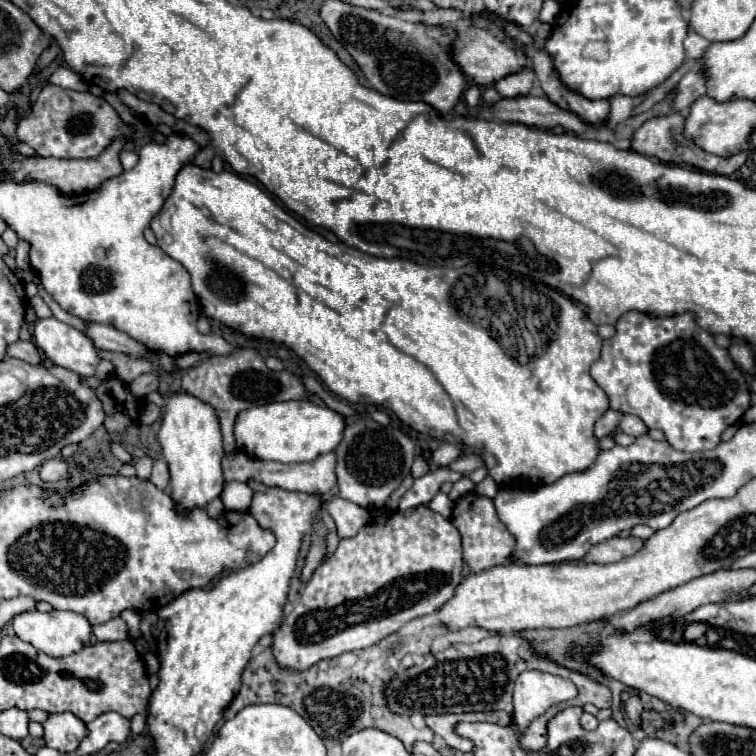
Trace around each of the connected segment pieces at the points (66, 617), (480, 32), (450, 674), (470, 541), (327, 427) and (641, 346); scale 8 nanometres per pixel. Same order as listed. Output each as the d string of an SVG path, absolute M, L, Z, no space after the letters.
M27 611L19 613L13 619L13 631L15 635L31 643L37 651L43 651L51 657L65 657L81 651L89 641L91 641L91 625L83 615L75 615L73 611L51 611L51 613L41 613L41 611Z
M439 7L425 9L423 13L425 13L427 25L445 23L447 27L455 29L457 41L453 45L453 59L455 59L455 63L459 63L463 73L467 77L471 77L475 83L491 85L491 83L497 83L499 79L519 73L527 67L527 57L521 55L519 47L515 47L515 43L495 23L489 23L487 19L473 19L473 17L457 13L453 9L439 9Z
M491 635L481 639L479 643L453 643L445 651L425 655L423 663L413 665L411 669L401 669L399 675L387 687L387 703L391 711L409 715L441 715L441 713L469 713L469 711L505 711L511 713L511 691L513 683L523 671L545 671L565 679L571 679L579 695L567 703L553 705L547 713L535 719L525 735L521 737L521 745L529 751L539 751L547 743L547 723L567 707L581 707L585 703L593 703L597 709L611 707L611 691L603 689L599 683L589 681L585 675L573 673L565 667L555 665L549 659L535 657L529 651L529 645L517 635Z
M467 493L455 501L451 523L459 529L463 537L463 561L469 565L471 571L481 573L497 565L507 565L515 561L515 535L499 521L493 501L489 497L481 497L477 493Z
M283 401L239 411L233 435L237 449L249 457L279 463L307 463L331 453L343 437L343 427L345 421L341 415L329 407L321 407L311 401Z
M627 311L627 313L623 313L623 315L617 319L617 323L615 323L615 335L603 341L603 353L601 353L601 357L591 365L591 377L593 377L595 383L607 393L607 397L609 397L609 407L611 407L611 409L621 411L621 413L629 413L629 415L637 415L637 417L645 423L645 427L663 431L667 443L669 443L671 447L675 447L677 451L689 451L689 453L693 453L693 451L703 451L703 449L715 449L715 447L719 445L719 441L721 441L721 433L723 433L729 425L737 423L737 421L743 417L743 413L747 411L747 407L751 405L749 387L747 387L747 383L745 383L741 371L739 371L737 365L729 359L727 349L719 347L719 345L715 343L713 335L711 335L709 331L705 331L705 329L697 323L695 313L681 313L681 315L671 315L671 317L647 315L647 313L639 313L639 311Z

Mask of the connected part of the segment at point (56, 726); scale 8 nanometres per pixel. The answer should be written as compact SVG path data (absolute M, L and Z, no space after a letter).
M51 713L41 725L45 731L45 745L63 753L75 751L83 735L87 735L85 723L81 719L75 719L75 715L67 713Z

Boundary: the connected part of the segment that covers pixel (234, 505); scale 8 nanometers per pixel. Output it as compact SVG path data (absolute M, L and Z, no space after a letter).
M227 483L223 493L221 493L221 499L225 503L225 509L227 511L247 511L249 505L251 505L251 499L253 499L253 489L247 485L247 483Z

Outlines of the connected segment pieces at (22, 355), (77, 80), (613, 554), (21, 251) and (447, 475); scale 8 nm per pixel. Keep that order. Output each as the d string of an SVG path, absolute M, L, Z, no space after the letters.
M17 341L7 349L9 357L17 357L21 361L27 361L31 365L43 365L45 357L39 353L39 349L31 341Z
M59 67L59 69L47 79L47 83L59 85L59 87L63 87L63 89L75 89L75 91L85 91L85 89L87 89L85 81L83 81L73 69L69 69L69 67Z
M611 537L607 541L601 541L597 545L593 545L587 555L581 559L585 563L615 563L623 557L633 555L635 551L639 551L643 547L643 539L635 539L635 537Z
M19 241L19 245L17 245L17 249L15 249L15 267L19 269L19 271L27 271L31 265L29 265L29 247L27 247L27 243L23 243L23 241Z
M443 465L443 467L437 467L421 477L417 477L411 485L411 489L401 497L401 503L399 507L401 509L413 509L413 507L419 507L419 505L427 505L439 491L439 487L445 483L445 481L459 481L463 477L463 473L457 473L453 471L451 467Z

